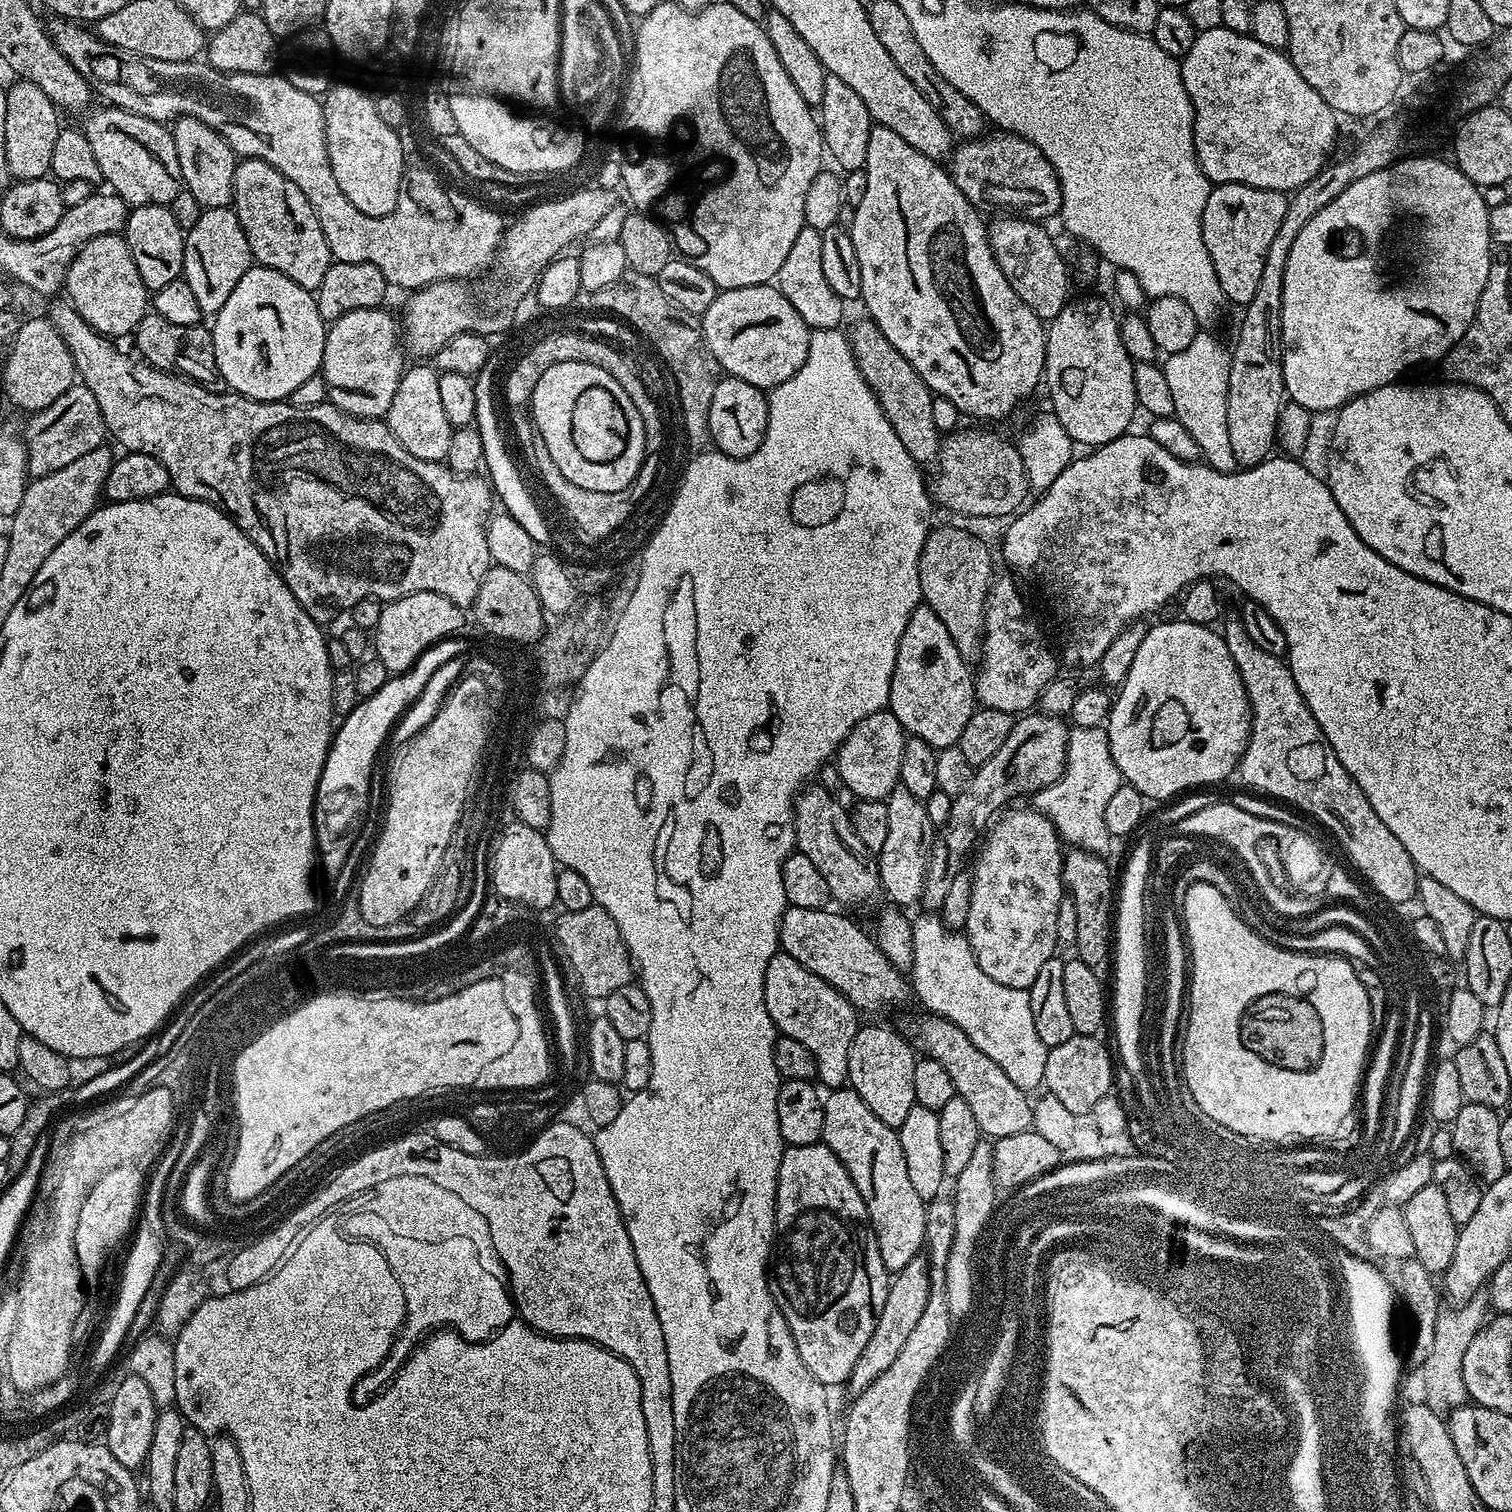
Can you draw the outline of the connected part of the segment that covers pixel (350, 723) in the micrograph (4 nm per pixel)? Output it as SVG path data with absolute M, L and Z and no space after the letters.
M449 638L440 640L437 644L427 648L411 668L399 674L389 675L386 686L378 690L378 694L370 694L363 697L348 716L343 717L344 724L335 729L332 737L332 749L328 751L326 766L322 770L322 778L318 782L320 787L320 812L316 812L316 820L320 820L320 844L318 847L324 848L324 864L328 864L328 876L340 872L340 860L344 860L344 852L348 852L348 847L352 846L352 840L348 840L348 828L352 828L352 820L356 820L356 812L360 812L360 804L364 804L364 792L368 792L368 772L378 768L376 759L380 756L380 747L388 740L388 735L392 732L392 727L400 720L400 715L423 694L428 688L428 683L443 670L447 664L452 664L464 651L468 644L461 638Z

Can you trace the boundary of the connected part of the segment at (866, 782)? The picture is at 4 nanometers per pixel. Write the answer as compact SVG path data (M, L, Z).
M891 710L870 714L862 718L862 722L854 726L854 730L850 730L836 752L834 765L836 764L841 782L856 795L857 801L887 801L890 793L898 787L905 739L905 730Z

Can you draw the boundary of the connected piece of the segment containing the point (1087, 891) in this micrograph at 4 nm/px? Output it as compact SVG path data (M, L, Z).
M1073 847L1064 852L1064 886L1078 910L1078 938L1074 949L1075 955L1093 966L1099 960L1107 961L1113 947L1114 913L1114 872L1108 869L1103 855L1088 852L1085 848Z

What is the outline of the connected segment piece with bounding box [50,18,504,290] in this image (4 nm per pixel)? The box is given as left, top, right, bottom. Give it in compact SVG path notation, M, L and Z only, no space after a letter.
M63 18L53 19L53 24L50 24L50 35L54 46L62 52L62 54L71 62L78 74L82 74L82 78L86 78L88 83L92 85L97 97L105 96L109 105L117 108L123 108L126 112L137 112L139 116L145 116L151 120L161 122L175 122L181 116L189 116L190 118L198 118L202 122L206 122L206 126L210 126L218 134L222 134L222 138L235 150L237 157L247 158L249 160L261 160L262 162L270 162L270 166L274 166L274 170L278 170L282 174L286 174L286 178L290 178L290 182L294 182L294 186L298 186L298 190L302 190L302 194L306 194L306 198L310 202L310 206L314 206L314 214L318 218L318 222L322 226L322 230L326 234L326 242L332 251L333 261L341 260L342 262L366 262L370 266L378 266L378 270L382 270L382 274L387 278L389 285L400 288L408 288L407 290L415 290L424 288L428 284L433 284L439 280L462 280L473 279L484 271L492 262L495 263L499 250L503 245L503 232L500 230L500 222L494 214L478 208L476 204L470 204L466 200L456 200L456 210L460 212L458 218L452 218L450 224L438 224L438 228L432 232L436 236L422 236L422 230L416 230L416 220L412 222L408 218L408 208L410 208L410 200L405 199L398 202L398 206L388 216L367 216L362 214L362 210L358 210L358 206L354 206L354 202L350 202L350 198L346 198L346 194L342 194L341 188L338 187L338 181L334 178L334 170L330 170L330 158L326 150L326 130L324 129L324 105L315 96L311 96L306 90L298 90L298 86L294 86L294 82L290 82L287 76L283 74L238 74L237 72L220 72L213 68L207 62L201 62L199 59L187 60L186 62L162 62L159 58L146 58L134 54L130 50L122 50L118 46L110 46L110 42L101 40L99 36L91 31L83 32L81 25L76 22L69 22Z

